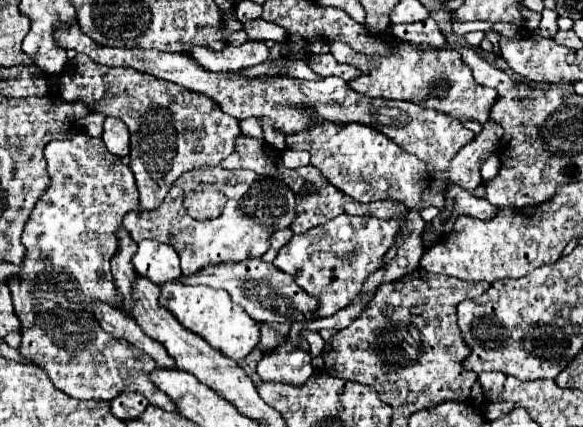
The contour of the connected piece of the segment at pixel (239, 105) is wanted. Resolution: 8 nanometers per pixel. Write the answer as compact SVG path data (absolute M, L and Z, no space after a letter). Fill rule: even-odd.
M73 23L71 27L59 27L59 35L55 35L55 43L59 43L59 47L63 49L75 49L77 53L83 53L83 55L89 55L93 61L101 63L101 65L107 65L107 67L127 67L127 69L135 69L135 71L141 71L141 73L149 73L149 75L155 75L157 79L165 79L165 81L173 81L173 83L179 83L183 87L187 87L189 91L195 91L195 93L203 93L207 95L209 99L213 99L227 115L235 117L235 119L249 119L249 117L271 117L273 123L275 123L275 129L285 133L285 135L291 135L291 133L299 133L303 129L309 129L311 125L311 115L319 115L321 119L329 119L333 123L367 123L369 127L375 127L379 129L383 135L387 135L389 139L393 139L401 149L413 153L415 157L419 157L425 165L427 165L427 171L439 179L447 167L451 165L451 159L457 155L457 151L461 147L465 147L467 143L473 141L475 133L465 129L457 119L451 119L451 115L445 115L441 111L433 111L433 109L425 109L425 107L419 107L415 103L409 103L409 101L387 101L387 99L381 99L381 97L367 97L367 95L361 95L357 91L353 91L349 87L349 83L345 83L343 79L339 77L325 77L323 81L303 81L303 79L293 79L293 77L267 77L267 81L261 81L259 77L241 77L237 73L211 73L211 71L205 71L201 69L191 57L187 55L175 55L175 53L163 53L163 51L155 51L155 49L117 49L117 47L103 47L99 43L95 43L91 37L87 37L77 23ZM297 103L305 103L309 105L305 111L299 111L295 109Z

